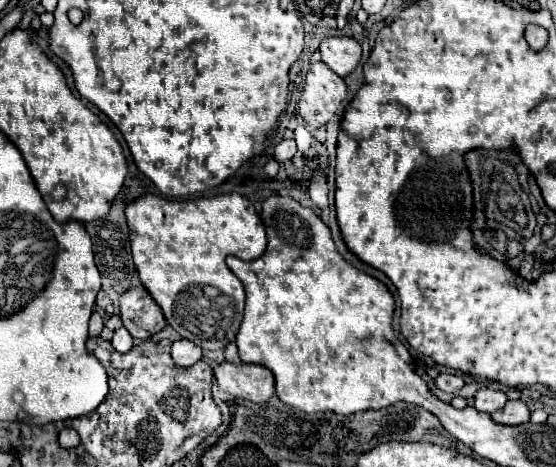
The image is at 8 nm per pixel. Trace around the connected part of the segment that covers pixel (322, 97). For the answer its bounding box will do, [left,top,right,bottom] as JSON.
[298,61,344,127]

